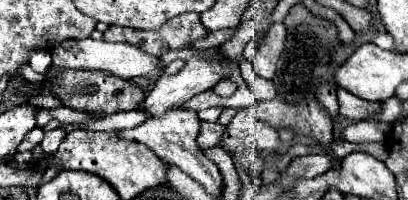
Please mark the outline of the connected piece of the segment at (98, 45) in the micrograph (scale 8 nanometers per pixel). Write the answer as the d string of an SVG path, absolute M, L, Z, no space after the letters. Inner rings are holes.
M84 38L84 40L60 42L50 52L52 52L52 68L46 74L37 74L30 67L29 63L25 63L20 67L20 75L31 83L42 83L46 76L56 74L56 70L60 70L60 68L76 68L76 70L104 70L104 72L116 74L116 76L126 78L126 80L130 80L130 78L148 78L154 84L162 76L162 72L164 72L164 64L162 64L162 60L158 56L146 54L140 48L132 46L132 44Z

